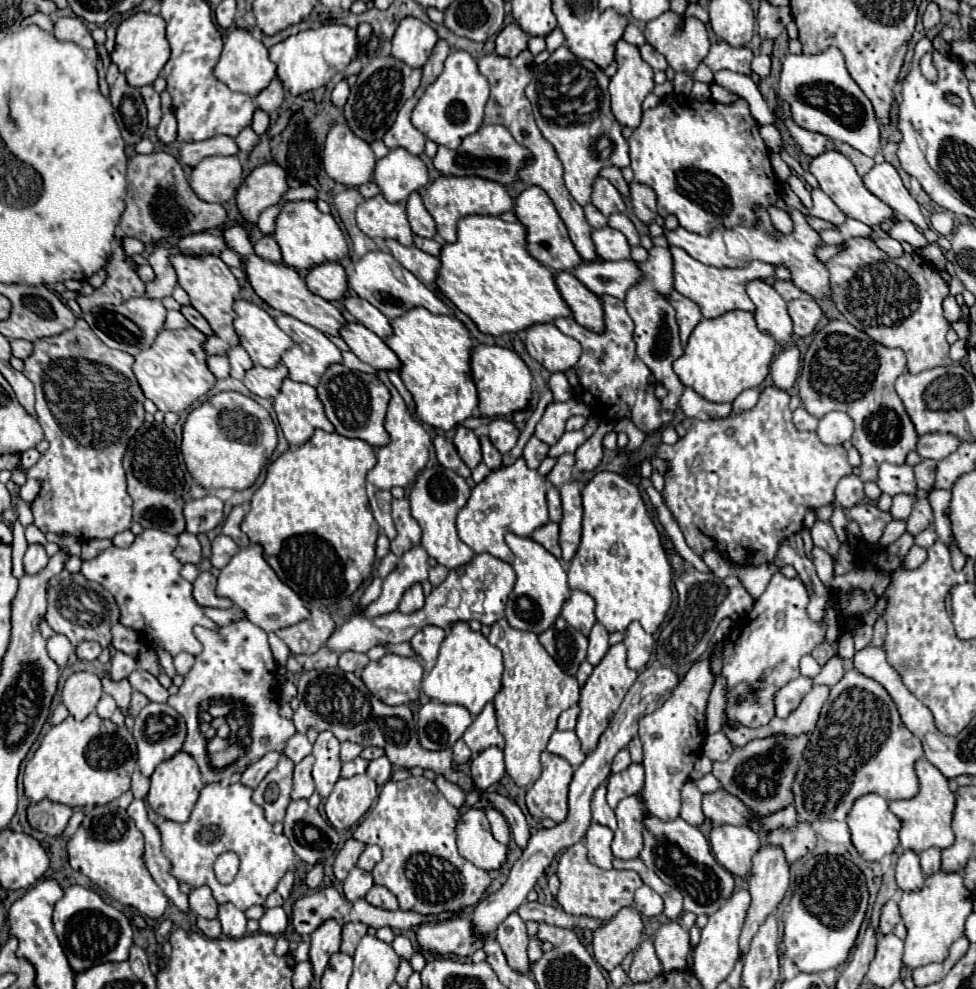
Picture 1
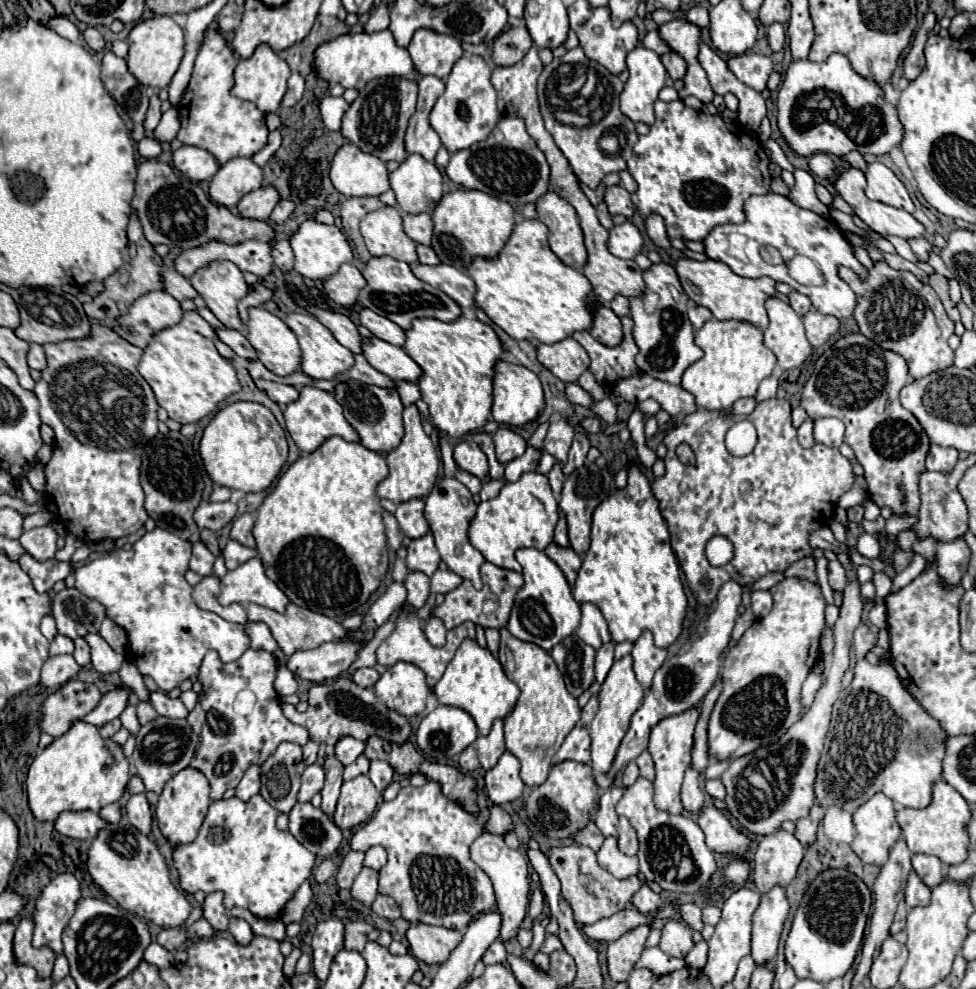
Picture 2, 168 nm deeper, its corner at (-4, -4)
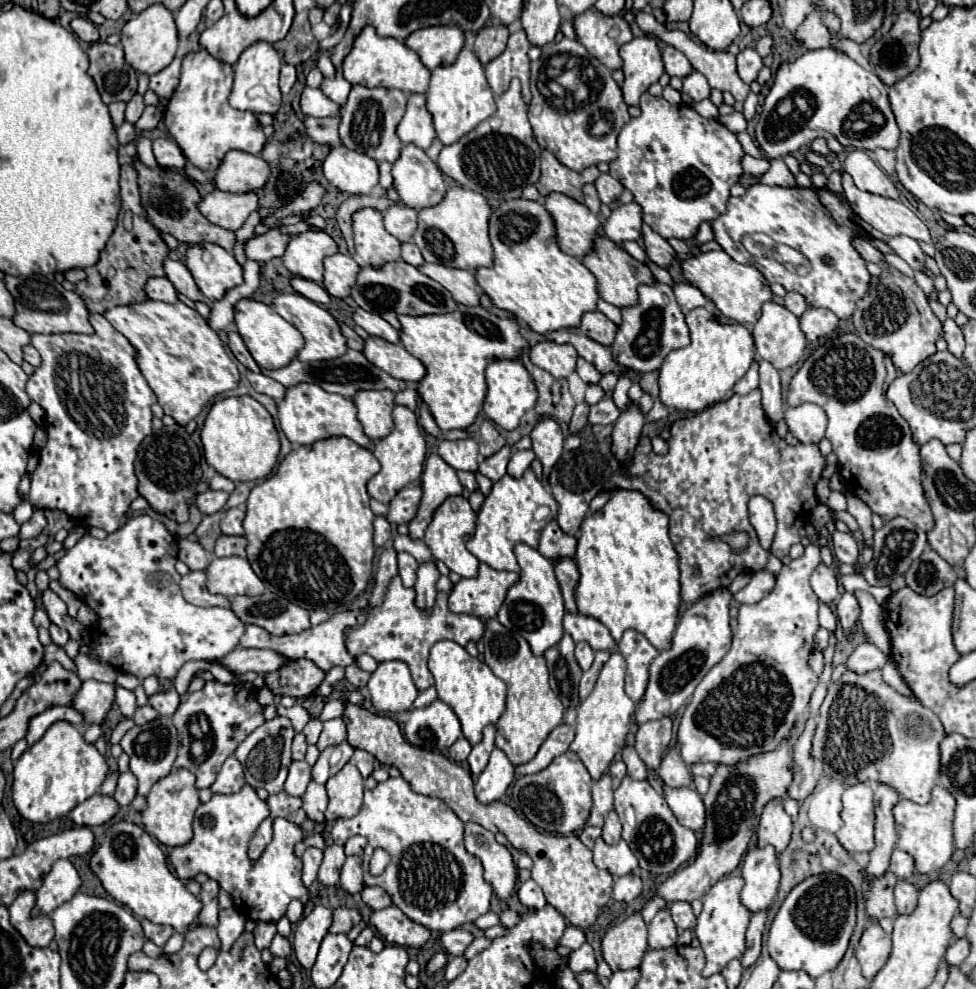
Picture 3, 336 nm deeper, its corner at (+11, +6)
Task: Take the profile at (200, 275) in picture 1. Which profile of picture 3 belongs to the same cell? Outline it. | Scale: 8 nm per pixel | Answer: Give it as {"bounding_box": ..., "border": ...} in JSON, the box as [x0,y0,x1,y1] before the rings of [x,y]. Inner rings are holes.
{"bounding_box":[185,242,243,302],"border":[[[203,242],[191,246],[187,250],[185,264],[191,270],[199,290],[211,302],[221,300],[229,288],[243,284],[241,264],[235,260],[233,252],[217,244]]]}

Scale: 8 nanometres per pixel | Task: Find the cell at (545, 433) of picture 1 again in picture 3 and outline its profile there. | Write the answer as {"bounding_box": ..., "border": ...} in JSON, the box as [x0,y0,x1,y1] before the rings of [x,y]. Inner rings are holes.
{"bounding_box":[531,418,563,484],"border":[[[543,418],[531,432],[533,452],[543,464],[543,484],[549,482],[549,472],[563,452],[563,430],[553,418]]]}

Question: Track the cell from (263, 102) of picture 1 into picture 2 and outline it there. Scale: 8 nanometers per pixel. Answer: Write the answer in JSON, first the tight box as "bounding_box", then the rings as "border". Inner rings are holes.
{"bounding_box":[282,74,304,108],"border":[[[292,74],[288,78],[288,90],[282,98],[282,106],[288,108],[288,106],[294,106],[300,98],[302,98],[302,92],[304,92],[304,78],[300,74]]]}

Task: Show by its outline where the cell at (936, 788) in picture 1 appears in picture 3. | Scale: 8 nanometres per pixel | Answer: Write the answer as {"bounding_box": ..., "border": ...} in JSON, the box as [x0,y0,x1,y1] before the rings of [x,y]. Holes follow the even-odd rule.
{"bounding_box":[893,788,955,874],"border":[[[933,788],[931,802],[925,806],[919,806],[911,800],[899,800],[893,808],[895,822],[897,822],[897,848],[905,850],[915,860],[915,870],[921,874],[929,874],[933,870],[939,870],[943,864],[951,860],[953,854],[953,812],[955,812],[955,800],[953,796],[941,788]]]}

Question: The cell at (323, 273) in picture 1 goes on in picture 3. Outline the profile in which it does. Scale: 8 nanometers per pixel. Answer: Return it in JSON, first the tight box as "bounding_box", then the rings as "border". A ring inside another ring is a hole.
{"bounding_box":[325,254,359,298],"border":[[[333,254],[325,258],[325,290],[335,298],[347,298],[359,274],[357,262],[347,254]]]}

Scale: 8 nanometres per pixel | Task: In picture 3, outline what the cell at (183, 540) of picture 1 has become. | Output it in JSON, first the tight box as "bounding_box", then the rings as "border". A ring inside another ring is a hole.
{"bounding_box":[179,538,209,570],"border":[[[187,538],[179,540],[179,560],[183,560],[189,566],[189,570],[205,570],[209,566],[207,554],[201,548],[201,544],[191,542]]]}

